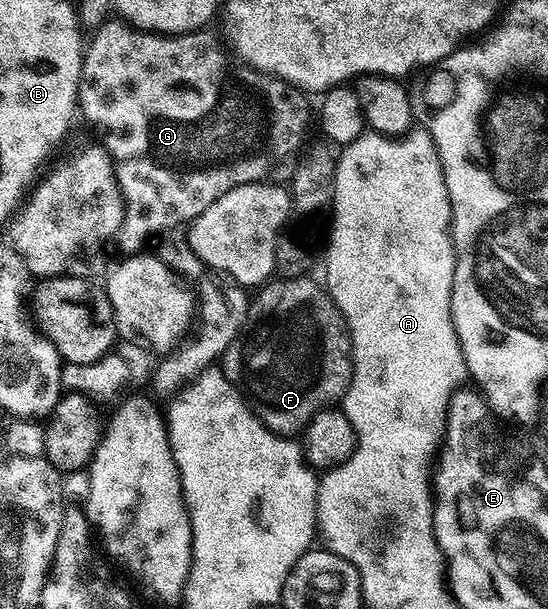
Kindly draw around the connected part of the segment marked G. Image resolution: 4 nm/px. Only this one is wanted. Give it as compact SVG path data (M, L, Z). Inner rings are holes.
M107 19L93 30L94 38L89 38L84 49L82 58L83 74L90 73L114 73L111 81L98 81L90 85L90 77L82 76L78 84L78 107L81 110L80 117L87 121L96 132L99 133L100 144L105 149L114 163L114 174L118 180L118 186L122 192L122 225L114 235L113 244L118 245L122 255L138 255L142 249L157 233L166 233L177 225L186 225L194 221L198 216L209 214L220 195L231 193L241 185L251 185L254 181L265 181L269 179L274 183L286 183L298 170L302 153L302 144L312 129L312 101L303 90L297 89L295 85L289 85L278 77L272 77L269 73L262 73L259 69L253 69L241 59L235 59L231 50L222 46L222 41L210 31L195 31L193 33L175 33L167 35L164 33L147 33L145 29L136 29L128 21L121 19Z

